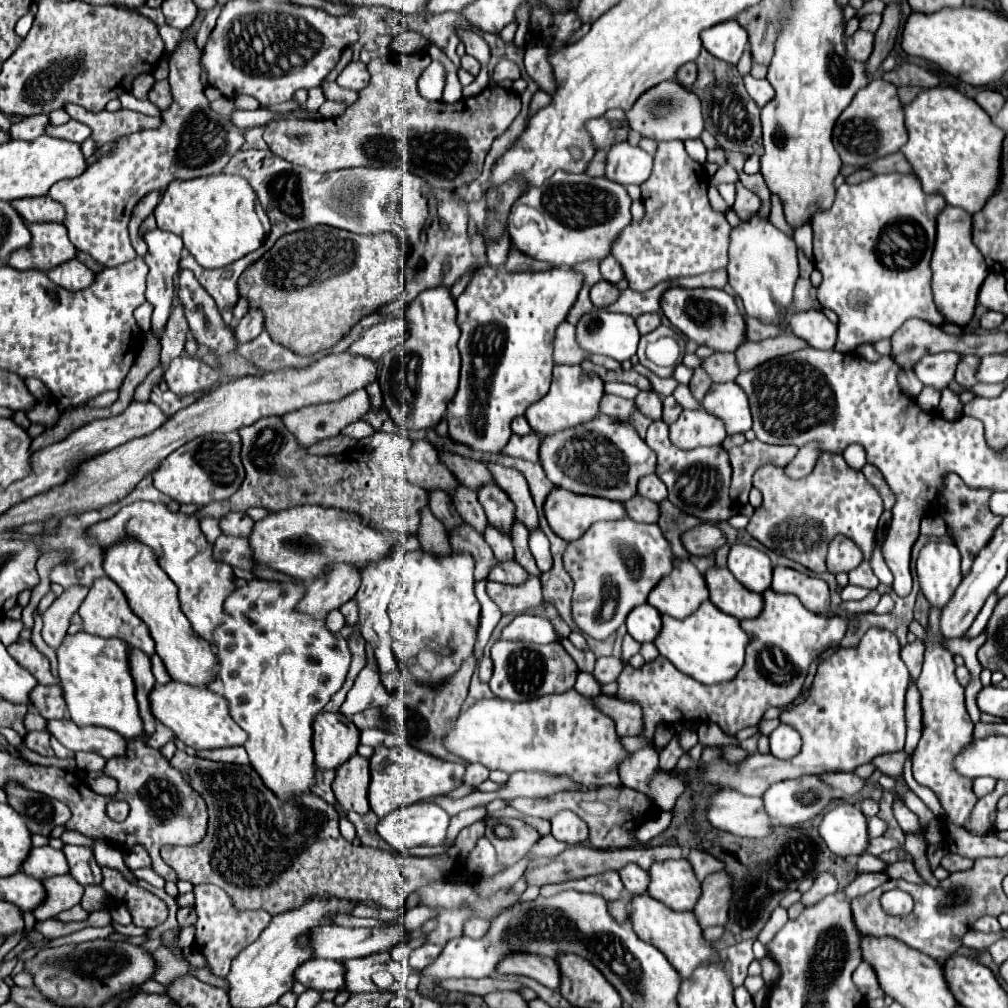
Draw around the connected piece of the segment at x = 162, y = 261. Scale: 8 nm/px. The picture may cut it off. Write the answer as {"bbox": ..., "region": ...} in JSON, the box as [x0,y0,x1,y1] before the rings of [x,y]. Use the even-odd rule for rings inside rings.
{"bbox":[144,230,182,332],"region":[[[152,230],[144,236],[146,244],[148,244],[148,254],[144,256],[150,272],[148,272],[148,288],[146,288],[146,300],[154,306],[154,314],[152,314],[152,330],[160,332],[168,318],[170,318],[170,306],[174,300],[174,276],[178,274],[178,262],[180,262],[180,252],[182,252],[182,238],[178,238],[176,234],[164,232],[164,230]]]}

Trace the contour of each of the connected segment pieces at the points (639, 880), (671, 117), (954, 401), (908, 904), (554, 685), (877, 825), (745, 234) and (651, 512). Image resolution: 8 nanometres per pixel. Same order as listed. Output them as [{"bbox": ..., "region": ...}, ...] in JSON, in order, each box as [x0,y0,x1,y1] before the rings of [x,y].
[{"bbox":[618,862,650,894],"region":[[[634,862],[626,864],[624,868],[618,870],[618,874],[630,894],[644,894],[646,892],[646,882],[650,882],[650,878],[648,878],[646,870],[642,870],[638,864],[634,864]]]},{"bbox":[626,80,704,140],"region":[[[666,80],[646,90],[626,112],[626,118],[632,130],[640,132],[640,136],[648,136],[654,140],[690,140],[700,138],[700,134],[704,132],[700,98],[678,80]]]},{"bbox":[938,388,962,420],"region":[[[950,388],[942,390],[942,398],[940,398],[940,406],[938,412],[942,418],[946,420],[954,420],[962,416],[962,402],[958,400],[958,394],[954,394]]]},{"bbox":[880,890,912,916],"region":[[[890,890],[880,898],[882,910],[890,916],[906,916],[912,910],[912,898],[902,890]]]},{"bbox":[490,640,578,700],"region":[[[498,640],[492,646],[492,662],[494,662],[494,674],[490,678],[490,690],[498,698],[506,700],[534,700],[546,694],[560,694],[568,690],[568,678],[570,688],[574,688],[578,666],[568,656],[568,652],[562,648],[560,642],[552,644],[534,644],[534,642],[510,642],[510,640]]]},{"bbox":[868,818,886,838],"region":[[[868,818],[868,836],[870,838],[878,838],[878,836],[882,836],[884,834],[884,830],[886,830],[886,824],[880,820],[880,818]]]},{"bbox":[728,214,798,332],"region":[[[754,214],[754,218],[744,220],[732,230],[728,278],[734,292],[742,298],[744,310],[750,318],[760,320],[762,324],[780,326],[782,332],[790,332],[786,318],[794,314],[794,284],[798,274],[794,240],[774,228],[766,218]]]},{"bbox":[624,494,660,522],"region":[[[638,494],[634,498],[630,498],[630,502],[624,504],[626,512],[632,520],[636,522],[658,522],[660,518],[660,506],[656,502],[650,502],[646,498],[638,498]]]}]

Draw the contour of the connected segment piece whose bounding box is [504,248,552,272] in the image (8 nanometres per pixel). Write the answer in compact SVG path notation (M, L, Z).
M510 248L508 260L506 260L504 268L506 268L508 272L526 272L526 270L546 270L546 268L552 268L552 266L546 264L546 262L538 262L538 260L522 254L522 252L516 250L516 248Z

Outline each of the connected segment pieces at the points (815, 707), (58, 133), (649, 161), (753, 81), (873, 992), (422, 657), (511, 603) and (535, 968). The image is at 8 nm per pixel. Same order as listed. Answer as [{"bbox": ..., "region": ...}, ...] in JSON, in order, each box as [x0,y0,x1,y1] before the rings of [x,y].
[{"bbox":[698,630,910,796],"region":[[[868,630],[860,644],[854,648],[840,648],[836,654],[832,654],[828,660],[824,660],[816,672],[812,692],[808,700],[800,706],[796,706],[790,712],[784,712],[780,716],[782,722],[788,722],[802,735],[802,750],[798,756],[790,760],[778,760],[764,754],[750,754],[740,764],[730,764],[724,758],[712,760],[704,766],[698,766],[698,776],[702,782],[720,786],[720,788],[732,788],[746,796],[762,796],[764,790],[768,790],[774,782],[798,778],[806,774],[824,774],[824,772],[854,772],[856,766],[868,764],[872,758],[886,754],[886,752],[900,752],[904,748],[906,740],[906,716],[904,716],[904,700],[906,690],[910,684],[910,674],[906,664],[900,658],[898,652],[898,640],[888,630]]]},{"bbox":[46,120,91,144],"region":[[[70,120],[68,124],[62,124],[62,126],[54,126],[54,124],[48,122],[46,124],[46,134],[54,138],[69,140],[80,144],[90,137],[91,130],[88,126],[80,124],[80,122]]]},{"bbox":[606,142,654,186],"region":[[[618,142],[610,148],[606,158],[606,176],[622,186],[642,184],[650,178],[654,166],[652,154],[640,146]]]},{"bbox":[744,74,774,108],"region":[[[752,74],[744,76],[744,86],[748,90],[748,94],[754,98],[754,102],[762,108],[770,96],[774,96],[774,88],[770,86],[770,82],[766,78],[754,78]]]},{"bbox":[854,962,884,1002],"region":[[[862,962],[856,970],[854,970],[854,984],[858,986],[858,990],[864,992],[864,998],[870,1002],[874,998],[882,998],[884,996],[884,990],[878,982],[878,976],[876,976],[876,970],[870,962]]]},{"bbox":[388,552,480,682],"region":[[[406,552],[400,584],[390,600],[388,614],[392,620],[390,636],[392,648],[398,662],[408,666],[408,670],[418,678],[418,682],[442,682],[458,670],[458,666],[472,654],[478,630],[480,602],[474,596],[474,558],[470,552],[450,552],[446,556],[434,556],[428,552]]]},{"bbox":[488,574,542,614],"region":[[[528,574],[528,580],[522,584],[500,584],[488,582],[488,596],[500,606],[504,614],[524,612],[530,606],[542,602],[542,582],[538,576]]]},{"bbox":[498,954,562,990],"region":[[[516,954],[514,958],[506,958],[506,962],[498,964],[498,974],[528,976],[550,990],[560,990],[560,978],[562,978],[560,966],[554,958],[536,956],[536,954]]]}]

